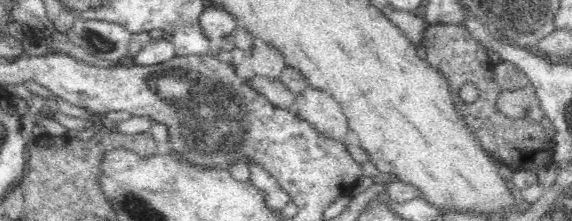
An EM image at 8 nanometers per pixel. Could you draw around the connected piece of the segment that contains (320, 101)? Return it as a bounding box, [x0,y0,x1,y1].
[294,85,348,140]

